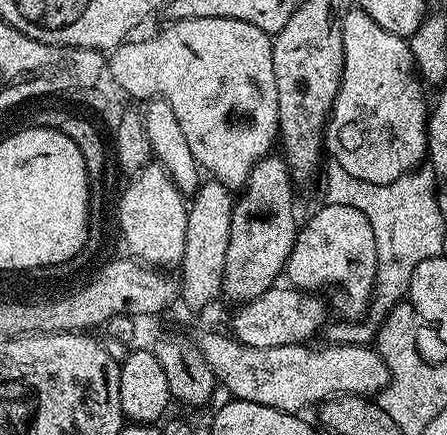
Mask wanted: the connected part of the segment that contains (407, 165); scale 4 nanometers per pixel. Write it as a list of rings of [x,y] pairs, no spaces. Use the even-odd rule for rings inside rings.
[[[364,16],[364,69],[360,72],[360,84],[352,88],[352,72],[345,70],[340,83],[341,93],[332,107],[333,113],[339,114],[344,108],[344,124],[329,123],[324,130],[326,152],[331,159],[338,162],[347,173],[364,182],[388,183],[402,178],[425,163],[428,150],[428,117],[427,111],[420,112],[420,103],[424,92],[420,89],[421,77],[412,61],[412,49],[409,41],[403,36],[390,34],[374,18]]]

